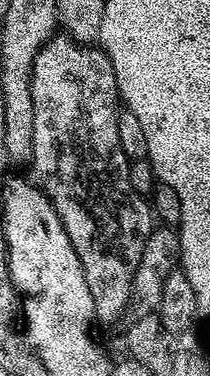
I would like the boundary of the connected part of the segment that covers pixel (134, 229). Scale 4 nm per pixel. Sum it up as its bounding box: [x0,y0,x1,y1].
[30,34,154,325]

